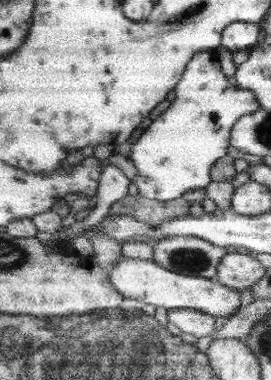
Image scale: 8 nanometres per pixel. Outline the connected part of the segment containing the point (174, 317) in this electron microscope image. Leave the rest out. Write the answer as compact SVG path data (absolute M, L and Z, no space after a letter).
M175 308L167 310L168 320L180 331L197 339L212 336L215 333L215 318L212 315L192 308Z

